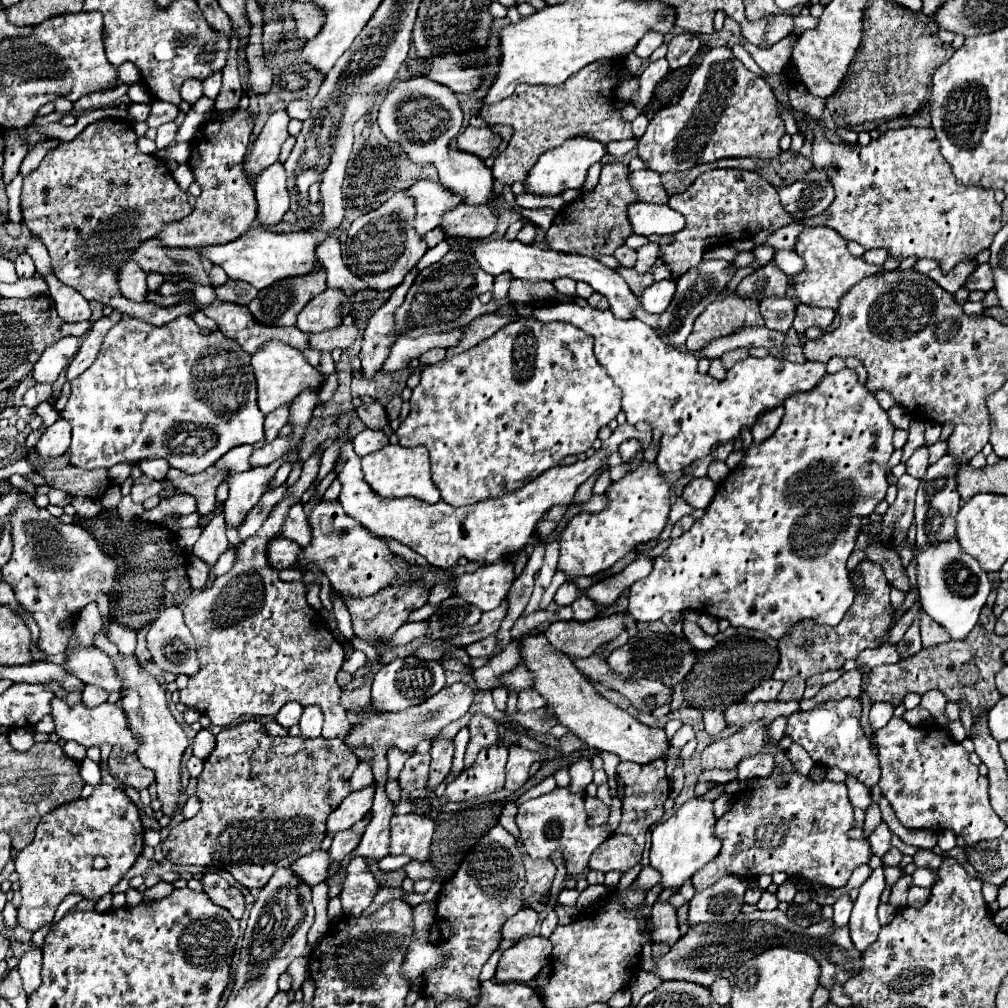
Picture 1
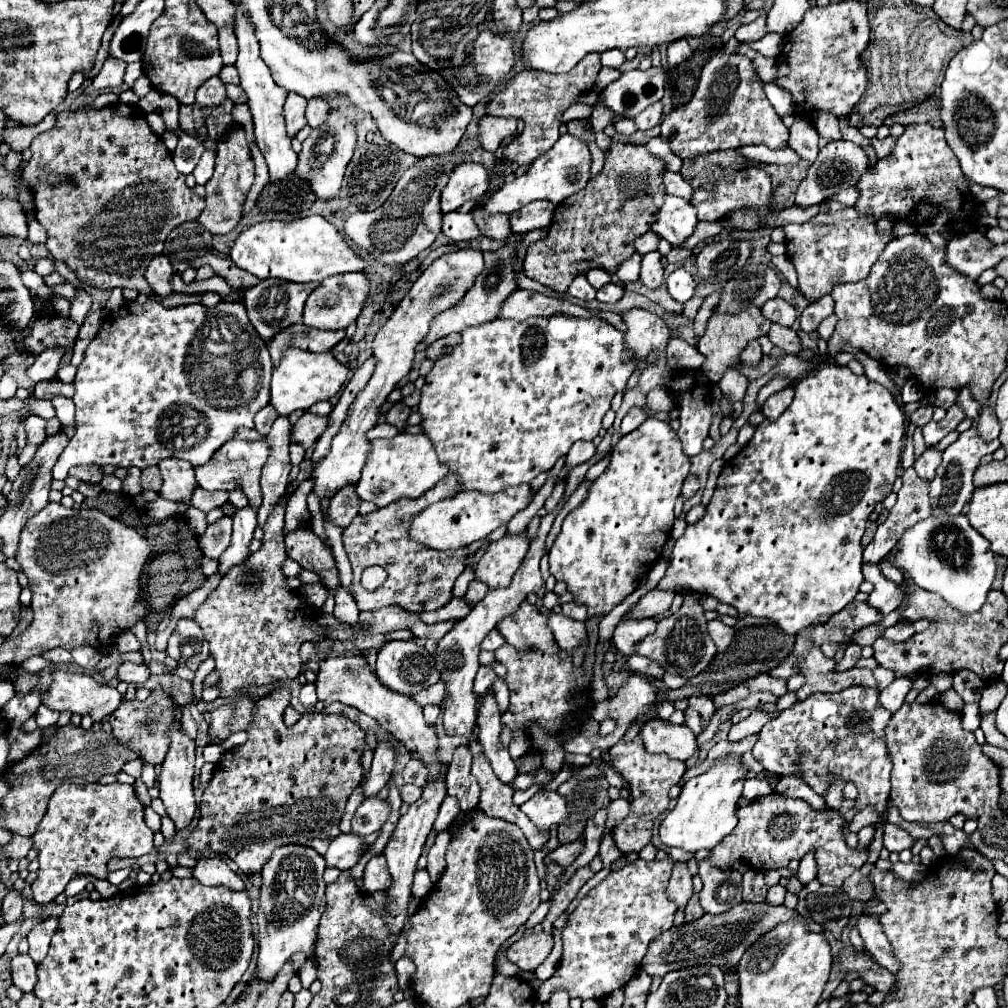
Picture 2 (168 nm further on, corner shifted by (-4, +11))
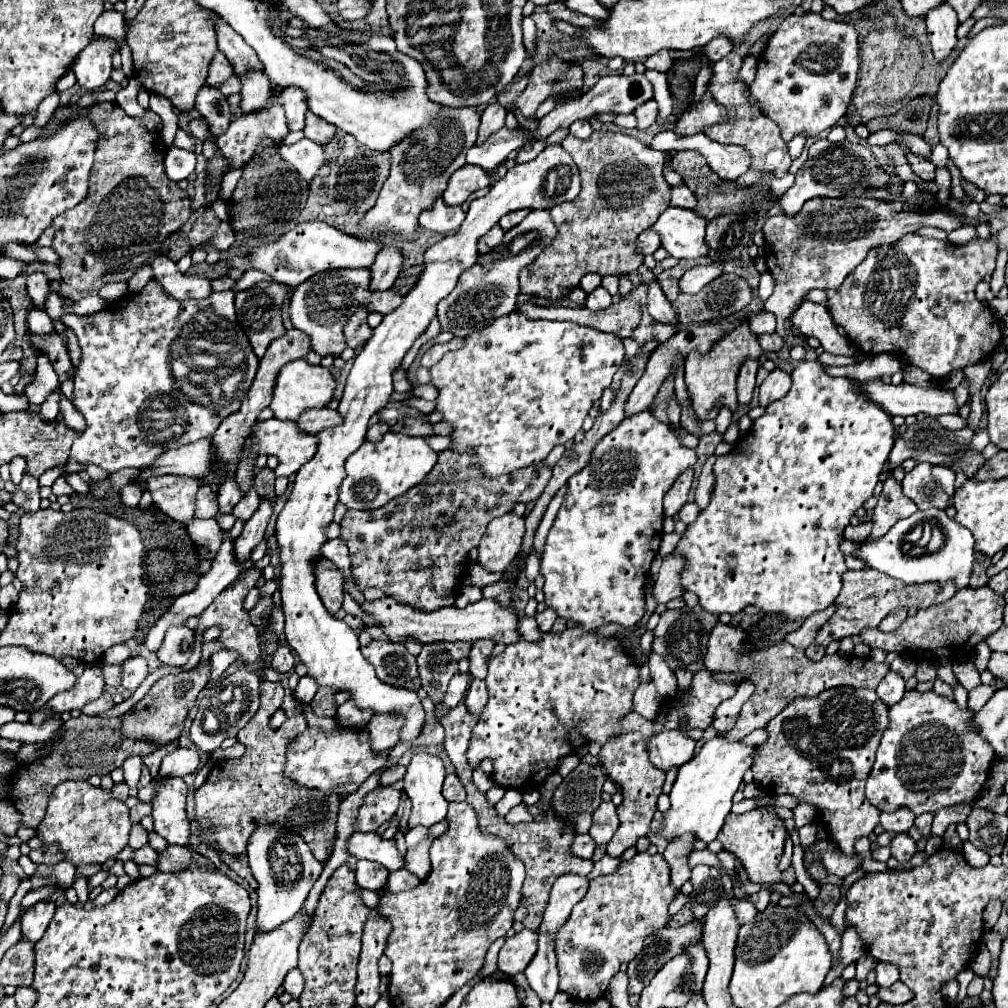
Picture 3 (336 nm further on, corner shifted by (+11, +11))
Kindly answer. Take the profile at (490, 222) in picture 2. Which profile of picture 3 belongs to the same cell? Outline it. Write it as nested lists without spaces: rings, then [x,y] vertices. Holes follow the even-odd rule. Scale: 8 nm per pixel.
[[[494,225],[484,237],[480,237],[480,241],[478,241],[478,251],[480,251],[480,253],[488,253],[488,251],[494,249],[496,245],[500,245],[502,235],[504,235],[504,231],[502,231],[498,225]]]

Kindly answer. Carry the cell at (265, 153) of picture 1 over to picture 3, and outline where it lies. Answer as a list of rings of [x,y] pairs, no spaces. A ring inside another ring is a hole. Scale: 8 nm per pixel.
[[[284,87],[278,95],[280,105],[284,107],[286,113],[286,123],[290,131],[300,131],[304,127],[304,115],[308,111],[306,103],[304,103],[304,93],[298,87]]]

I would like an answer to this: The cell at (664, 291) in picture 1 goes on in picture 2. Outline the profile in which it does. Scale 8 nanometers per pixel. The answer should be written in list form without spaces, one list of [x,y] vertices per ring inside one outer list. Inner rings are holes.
[[[685,267],[675,269],[675,271],[667,277],[667,289],[669,289],[671,297],[677,299],[677,301],[681,301],[681,303],[689,301],[689,299],[695,295],[697,285],[699,285],[699,281],[697,281]]]

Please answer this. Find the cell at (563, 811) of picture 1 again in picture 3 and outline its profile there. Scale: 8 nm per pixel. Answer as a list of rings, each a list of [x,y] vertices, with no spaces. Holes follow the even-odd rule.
[[[520,803],[520,805],[516,805],[514,809],[510,809],[510,813],[504,817],[508,823],[528,823],[528,821],[534,821],[534,817],[530,815],[530,811],[528,811],[528,807],[524,805],[524,803]]]

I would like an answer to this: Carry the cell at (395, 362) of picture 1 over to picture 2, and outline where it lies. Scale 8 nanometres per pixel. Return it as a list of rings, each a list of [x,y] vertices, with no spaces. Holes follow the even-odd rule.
[[[523,237],[517,239],[517,241],[505,243],[505,247],[501,247],[499,251],[487,251],[485,253],[485,271],[475,279],[473,287],[465,293],[465,297],[457,305],[453,305],[451,309],[447,309],[439,317],[435,317],[435,323],[431,323],[431,333],[427,335],[427,341],[425,341],[427,345],[433,343],[435,339],[447,337],[451,333],[461,333],[467,327],[481,325],[481,323],[487,323],[487,321],[495,321],[499,317],[499,309],[505,303],[505,299],[513,291],[519,289],[517,281],[515,281],[515,273],[519,271],[517,249],[519,249],[521,241],[523,241]]]

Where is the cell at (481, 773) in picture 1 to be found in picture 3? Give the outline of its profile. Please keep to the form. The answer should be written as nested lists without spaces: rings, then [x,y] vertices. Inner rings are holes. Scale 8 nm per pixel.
[[[472,679],[470,681],[470,689],[466,693],[466,699],[464,699],[468,711],[472,711],[472,715],[480,715],[484,705],[486,705],[486,701],[488,701],[486,683],[480,681],[480,679]]]

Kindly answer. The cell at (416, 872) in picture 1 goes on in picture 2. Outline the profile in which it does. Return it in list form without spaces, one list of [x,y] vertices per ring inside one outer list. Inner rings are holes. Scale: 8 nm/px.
[[[447,831],[439,833],[433,847],[427,853],[427,871],[433,879],[433,883],[441,877],[441,873],[445,869],[445,849],[449,845],[449,839],[451,839],[451,833],[447,833]]]

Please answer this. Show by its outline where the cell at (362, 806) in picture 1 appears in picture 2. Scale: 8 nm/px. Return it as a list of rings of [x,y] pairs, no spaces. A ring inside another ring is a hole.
[[[379,741],[375,747],[375,757],[373,757],[373,765],[369,771],[369,777],[365,781],[365,797],[373,797],[377,795],[383,785],[387,785],[391,773],[393,773],[393,765],[397,759],[397,751],[391,743]]]

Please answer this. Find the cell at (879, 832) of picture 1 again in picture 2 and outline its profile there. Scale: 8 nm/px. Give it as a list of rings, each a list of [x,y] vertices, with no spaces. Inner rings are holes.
[[[885,823],[883,843],[885,843],[885,849],[895,851],[895,853],[901,853],[903,849],[911,849],[915,845],[915,839],[907,831],[903,831],[901,827],[891,825],[891,823]]]

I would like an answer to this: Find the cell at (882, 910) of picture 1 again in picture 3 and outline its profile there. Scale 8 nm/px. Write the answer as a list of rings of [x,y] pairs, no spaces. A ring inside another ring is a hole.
[[[852,925],[846,927],[846,931],[842,933],[842,951],[840,951],[840,959],[834,965],[834,969],[830,969],[830,973],[826,975],[824,985],[830,985],[836,977],[840,977],[840,971],[844,969],[844,965],[854,963],[862,953],[864,953],[864,943],[858,939],[860,935],[852,929]]]

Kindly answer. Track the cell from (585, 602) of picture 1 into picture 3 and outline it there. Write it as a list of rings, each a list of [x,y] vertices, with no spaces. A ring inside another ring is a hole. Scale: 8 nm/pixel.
[[[546,607],[542,613],[536,613],[536,621],[538,621],[538,627],[542,631],[550,631],[550,627],[554,625],[554,621],[558,619],[558,613],[552,609],[552,607]]]

